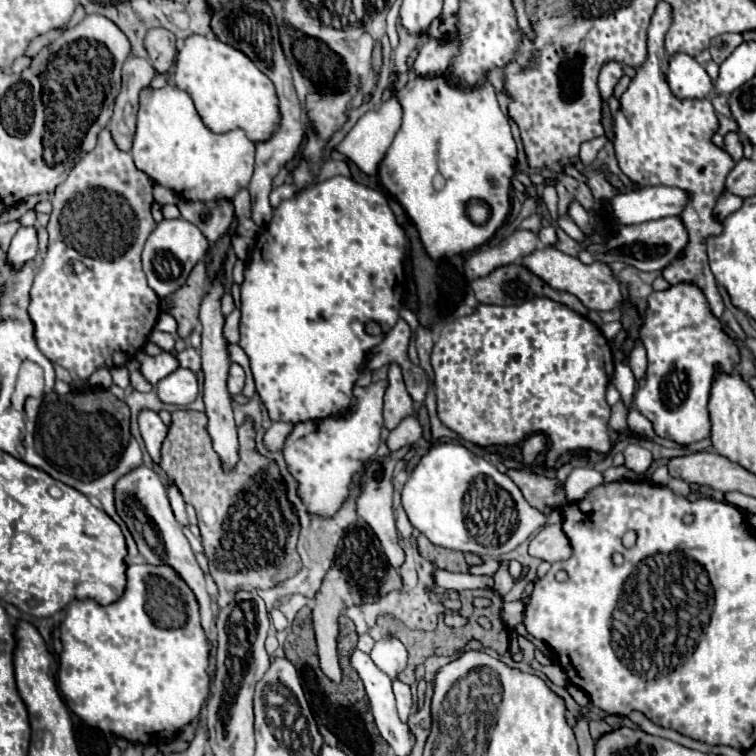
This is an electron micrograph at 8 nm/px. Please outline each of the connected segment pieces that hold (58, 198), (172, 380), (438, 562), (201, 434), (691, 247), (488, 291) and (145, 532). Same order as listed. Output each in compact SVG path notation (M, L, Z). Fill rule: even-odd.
M108 128L98 134L98 144L88 152L56 188L48 222L48 250L30 290L28 314L34 324L34 340L40 352L70 374L88 380L98 368L126 364L148 342L160 316L160 298L146 284L140 254L152 228L152 182L136 170L132 156L122 152Z
M178 368L170 376L160 380L156 384L156 390L164 404L188 406L198 396L198 378L194 372L186 368Z
M418 536L416 542L418 542L420 556L426 558L428 562L432 562L434 566L440 566L440 568L450 570L450 572L466 572L466 562L464 562L464 556L460 552L434 546L426 536Z
M172 412L172 424L160 452L160 468L178 486L184 502L196 508L210 574L218 586L218 606L226 606L230 600L234 600L238 590L272 588L278 582L292 578L302 568L296 552L300 520L286 496L286 482L278 464L272 458L256 452L256 428L252 418L246 418L242 426L238 426L240 460L232 472L222 468L218 454L212 450L206 424L208 418L204 412ZM228 510L234 510L234 524L224 530Z
M660 2L654 10L650 28L648 28L648 56L644 60L644 64L640 68L636 68L636 76L632 78L628 90L620 96L620 110L614 114L614 152L616 152L616 160L622 168L622 172L638 186L678 186L686 192L692 194L690 204L686 206L686 210L680 214L684 220L684 226L688 228L690 234L690 242L684 248L686 258L676 258L672 264L668 264L662 274L670 284L694 284L700 288L700 292L704 294L710 312L720 318L724 312L724 304L722 298L718 294L718 286L716 280L710 272L708 266L708 256L706 256L706 238L712 234L722 232L722 224L714 218L714 204L718 200L718 196L724 192L724 180L728 176L728 172L734 168L734 160L732 156L718 148L712 142L712 136L718 132L718 116L716 110L712 108L710 100L684 100L672 94L672 90L668 88L666 82L666 68L668 68L668 54L664 50L664 36L668 32L672 24L672 8L666 2Z
M514 262L514 264L508 264L508 266L502 266L502 268L496 268L494 272L490 272L490 276L484 276L484 278L476 278L472 282L472 292L476 296L478 302L482 304L500 304L500 306L514 306L514 304L524 304L526 300L532 300L532 298L550 298L554 302L560 302L568 308L572 308L574 312L578 314L586 314L588 310L584 308L584 304L568 294L568 292L560 292L560 290L554 290L550 288L546 282L542 282L538 276L534 276L528 268L524 268L520 262Z
M138 466L132 468L128 474L116 480L114 484L114 502L116 502L116 512L128 526L138 552L146 558L150 564L170 564L174 570L180 572L184 582L194 590L198 602L200 602L200 614L202 614L202 626L208 634L208 638L214 642L216 640L216 626L212 618L212 606L210 606L210 596L206 590L206 578L202 568L198 566L194 552L182 532L182 526L176 522L174 512L170 508L166 484L160 480L158 472L148 466Z

